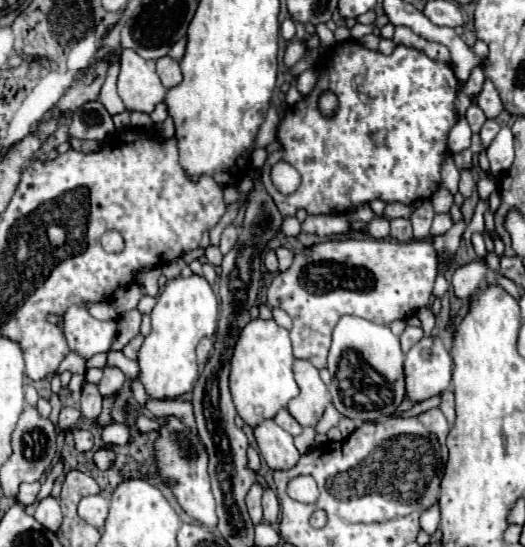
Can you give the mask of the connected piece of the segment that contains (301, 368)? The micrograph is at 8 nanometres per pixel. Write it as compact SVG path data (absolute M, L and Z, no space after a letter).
M304 359L294 361L294 377L300 393L288 403L286 409L302 427L316 427L316 423L322 419L324 409L330 403L326 385L322 383L318 369Z

